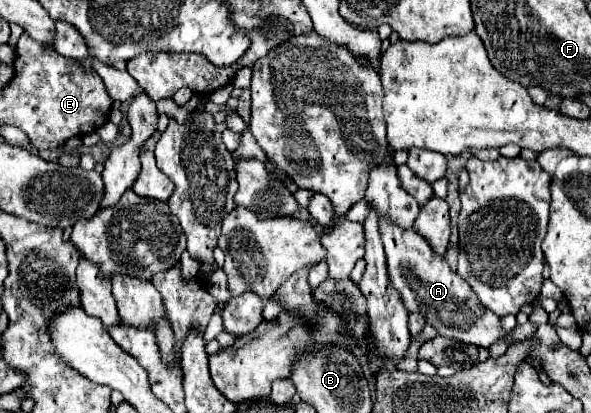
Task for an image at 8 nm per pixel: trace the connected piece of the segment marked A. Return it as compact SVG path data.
M381 217L381 239L387 255L389 279L401 293L409 313L421 313L425 321L439 331L439 335L477 347L489 347L507 335L501 329L499 317L481 305L477 295L473 295L469 283L451 271L447 261L433 253L429 243L419 233L415 233L413 227L401 229L393 219Z

